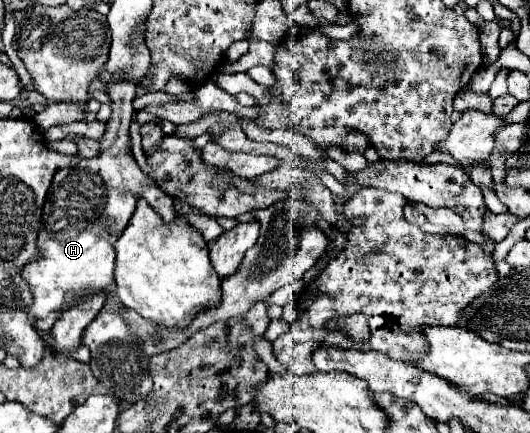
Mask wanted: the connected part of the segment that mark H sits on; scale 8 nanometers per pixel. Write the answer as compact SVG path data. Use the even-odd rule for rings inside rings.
M127 81L109 83L113 115L107 121L107 131L101 141L101 155L93 159L75 159L77 163L59 169L53 177L37 237L41 257L25 265L21 273L33 289L35 301L29 307L29 315L35 319L43 319L53 311L63 313L69 309L71 303L67 301L67 293L75 293L79 297L111 293L115 285L113 245L133 217L137 199L147 199L165 223L171 223L177 217L173 199L153 185L153 179L137 167L133 155L129 153L129 125L133 115L131 101L135 99L135 87L135 83Z

